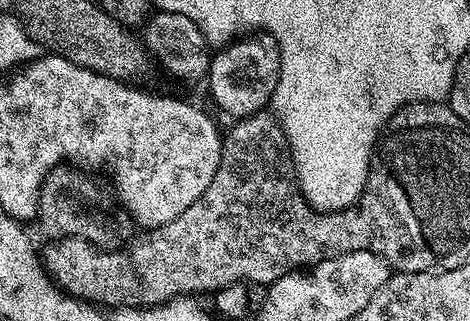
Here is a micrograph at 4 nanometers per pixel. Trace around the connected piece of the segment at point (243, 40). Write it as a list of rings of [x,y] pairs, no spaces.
[[[254,31],[230,41],[212,54],[207,74],[209,93],[229,119],[250,117],[252,113],[262,112],[272,102],[281,70],[277,41],[269,33]]]

